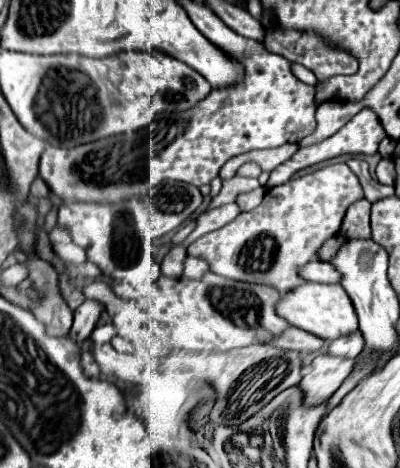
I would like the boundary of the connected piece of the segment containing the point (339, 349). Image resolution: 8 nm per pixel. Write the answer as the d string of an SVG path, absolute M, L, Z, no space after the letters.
M356 331L356 333L350 333L348 337L338 337L336 341L332 341L328 347L328 353L356 359L362 353L362 349L364 349L364 337L360 331Z

